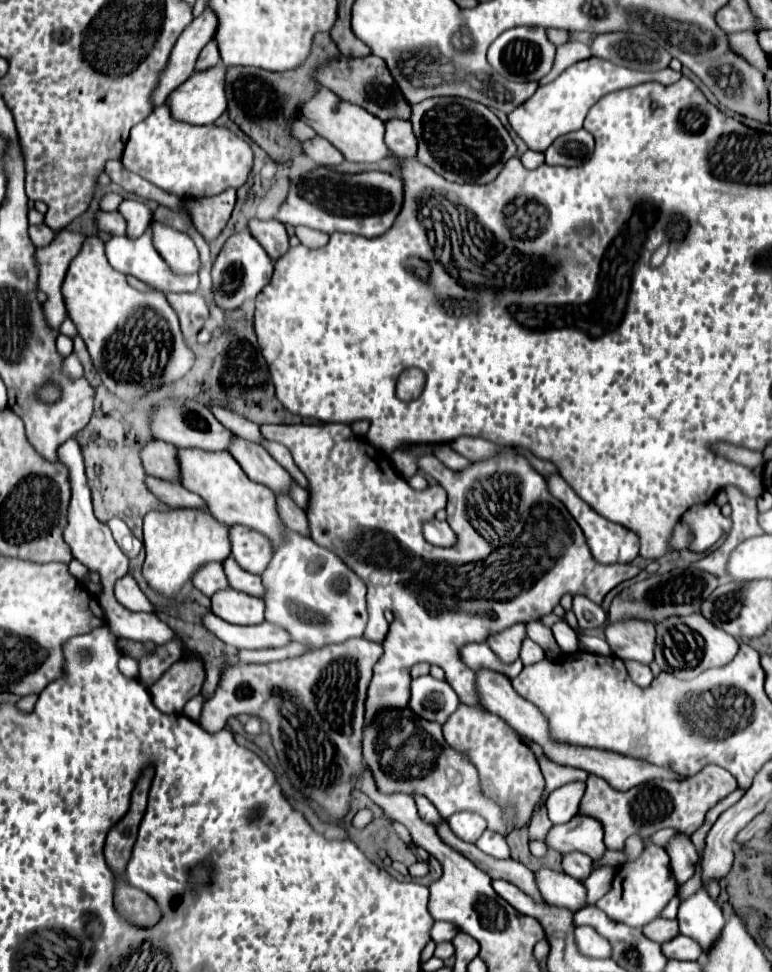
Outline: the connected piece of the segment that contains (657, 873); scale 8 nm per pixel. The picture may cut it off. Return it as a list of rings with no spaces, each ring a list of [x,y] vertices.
[[[646,845],[646,849],[642,851],[642,855],[632,861],[632,863],[624,863],[612,883],[610,893],[606,893],[602,899],[596,901],[596,905],[608,913],[608,917],[612,917],[612,921],[620,921],[632,927],[644,927],[650,921],[658,919],[660,913],[666,909],[666,905],[670,903],[670,899],[678,893],[678,881],[672,875],[670,869],[670,857],[664,851],[664,847],[654,847],[654,845]]]

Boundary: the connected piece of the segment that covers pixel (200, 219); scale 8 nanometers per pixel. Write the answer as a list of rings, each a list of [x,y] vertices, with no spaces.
[[[226,189],[214,197],[186,199],[192,223],[208,243],[214,241],[226,227],[234,203],[236,203],[236,189]]]

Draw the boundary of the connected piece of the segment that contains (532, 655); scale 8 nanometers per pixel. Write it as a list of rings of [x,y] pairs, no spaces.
[[[524,639],[522,641],[522,651],[520,651],[520,659],[524,665],[532,665],[544,659],[544,649],[540,645],[536,645],[532,639]]]

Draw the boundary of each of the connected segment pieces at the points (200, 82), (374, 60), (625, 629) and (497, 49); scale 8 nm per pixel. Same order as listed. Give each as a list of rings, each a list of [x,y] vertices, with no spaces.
[[[216,65],[192,73],[176,91],[168,95],[168,105],[178,121],[210,125],[226,111],[226,67]]]
[[[376,55],[358,57],[358,59],[340,57],[338,61],[330,61],[330,63],[322,65],[320,71],[316,73],[316,79],[324,87],[328,87],[330,91],[334,91],[340,99],[368,109],[372,115],[380,117],[382,121],[390,121],[390,119],[410,119],[410,113],[412,113],[410,103],[406,101],[406,97],[402,95],[400,87],[392,79],[386,63],[380,57],[376,57]]]
[[[618,621],[616,625],[610,623],[604,635],[614,657],[642,665],[654,661],[654,625],[644,625],[644,621]]]
[[[528,25],[512,27],[504,31],[488,49],[488,63],[494,67],[494,71],[498,71],[504,79],[518,83],[540,81],[552,69],[554,57],[556,45],[548,39],[546,27],[528,27]]]

